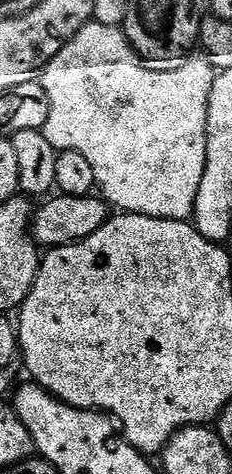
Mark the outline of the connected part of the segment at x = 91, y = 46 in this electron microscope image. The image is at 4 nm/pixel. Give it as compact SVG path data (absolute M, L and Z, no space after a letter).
M89 22L81 27L70 42L63 45L58 53L45 65L40 75L42 88L48 93L48 121L42 127L44 137L48 137L48 145L52 145L55 151L75 151L80 153L92 165L92 173L97 190L101 198L111 208L128 215L143 215L144 217L156 217L157 219L181 219L189 220L194 214L194 202L200 193L200 181L204 181L204 169L206 168L206 122L208 121L208 105L210 94L214 84L216 67L213 67L211 56L205 53L187 54L169 65L155 65L147 61L134 50L124 37L122 27L109 27L103 23Z

